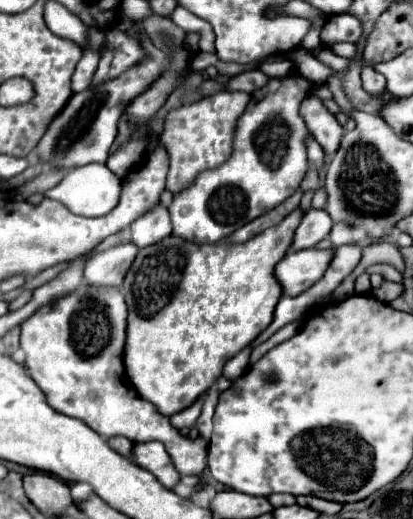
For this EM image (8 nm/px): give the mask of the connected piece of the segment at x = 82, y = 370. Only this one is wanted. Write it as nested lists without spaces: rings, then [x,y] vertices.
[[[81,285],[71,295],[39,309],[21,325],[21,349],[27,353],[26,369],[31,379],[43,391],[47,405],[67,417],[81,419],[103,439],[127,437],[133,443],[161,441],[171,455],[175,467],[181,475],[201,475],[207,461],[207,439],[197,437],[189,439],[179,435],[179,431],[169,423],[167,417],[159,417],[155,407],[149,401],[143,401],[131,381],[127,381],[123,369],[123,345],[125,345],[125,327],[127,327],[127,305],[119,289],[91,289],[91,285]]]

